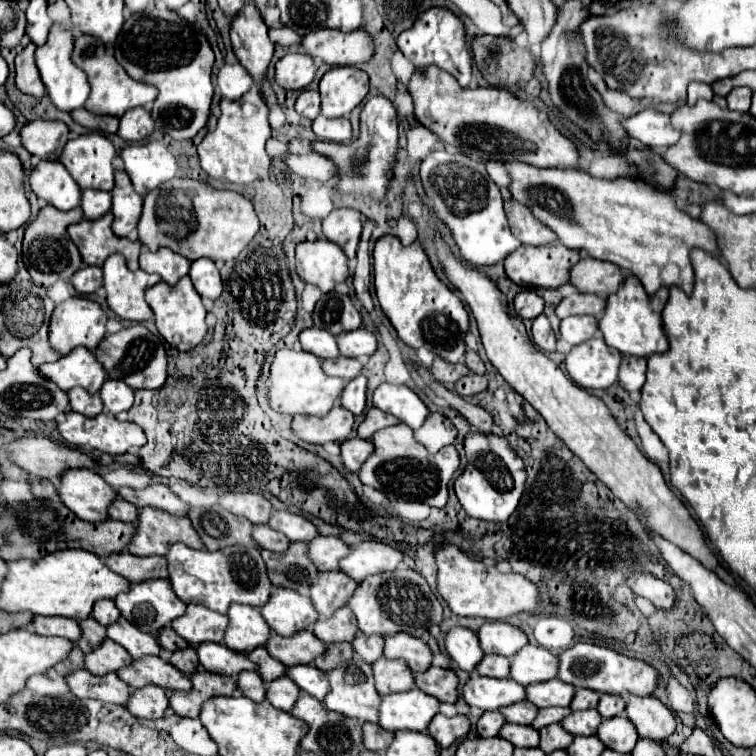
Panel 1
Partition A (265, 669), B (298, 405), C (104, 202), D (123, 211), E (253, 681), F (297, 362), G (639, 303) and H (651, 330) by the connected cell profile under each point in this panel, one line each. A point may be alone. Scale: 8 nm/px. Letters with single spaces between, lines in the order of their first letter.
A
B F
C
D
E
G H

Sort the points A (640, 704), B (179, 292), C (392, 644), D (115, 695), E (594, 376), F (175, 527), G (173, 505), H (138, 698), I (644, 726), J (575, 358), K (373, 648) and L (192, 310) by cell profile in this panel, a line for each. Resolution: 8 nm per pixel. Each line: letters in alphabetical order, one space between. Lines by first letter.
A I
B L
C
D
E J
F
G
H
K

